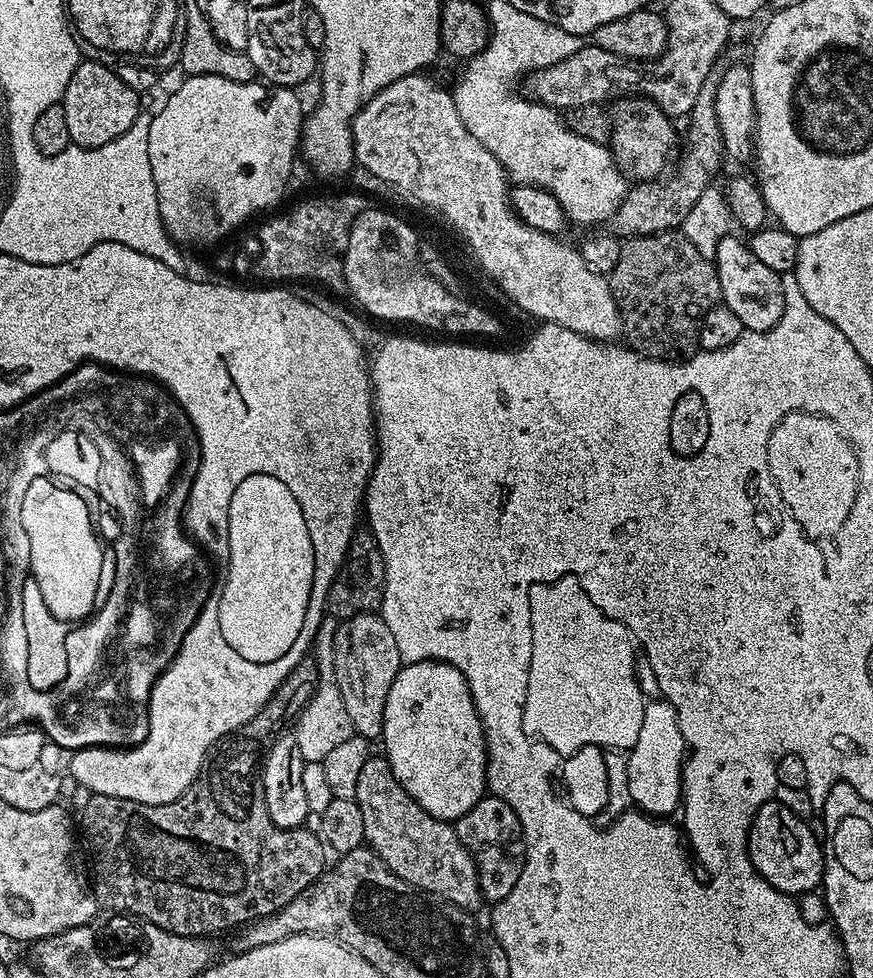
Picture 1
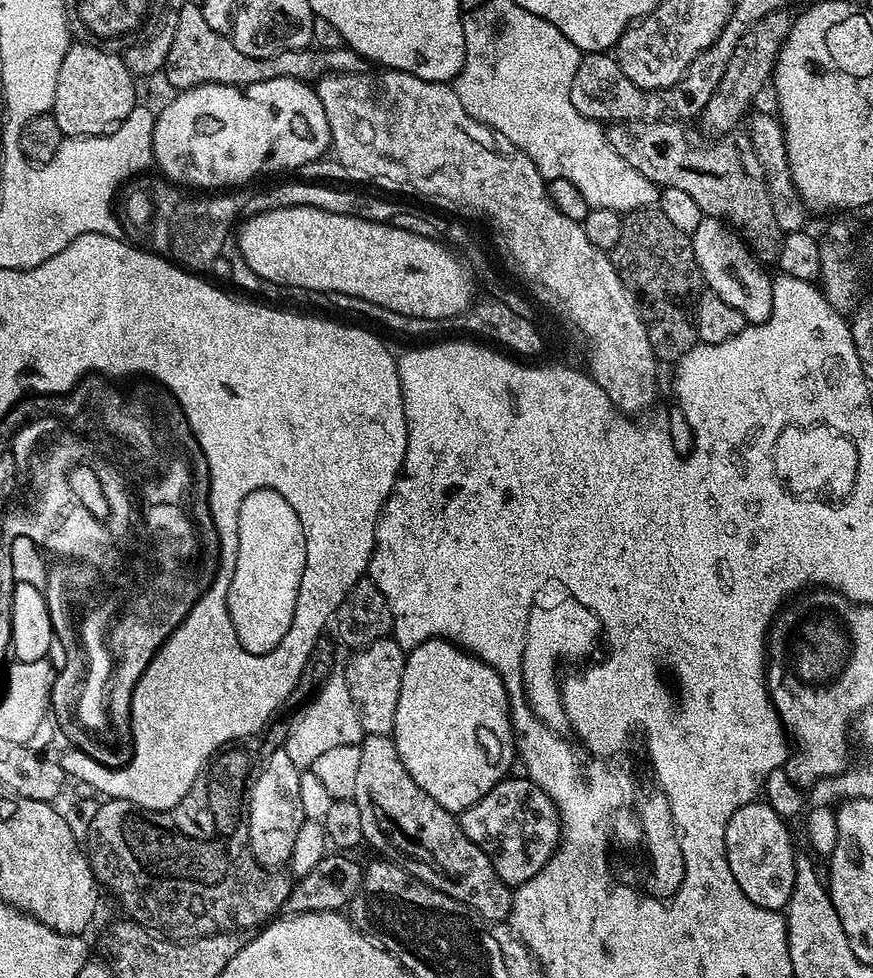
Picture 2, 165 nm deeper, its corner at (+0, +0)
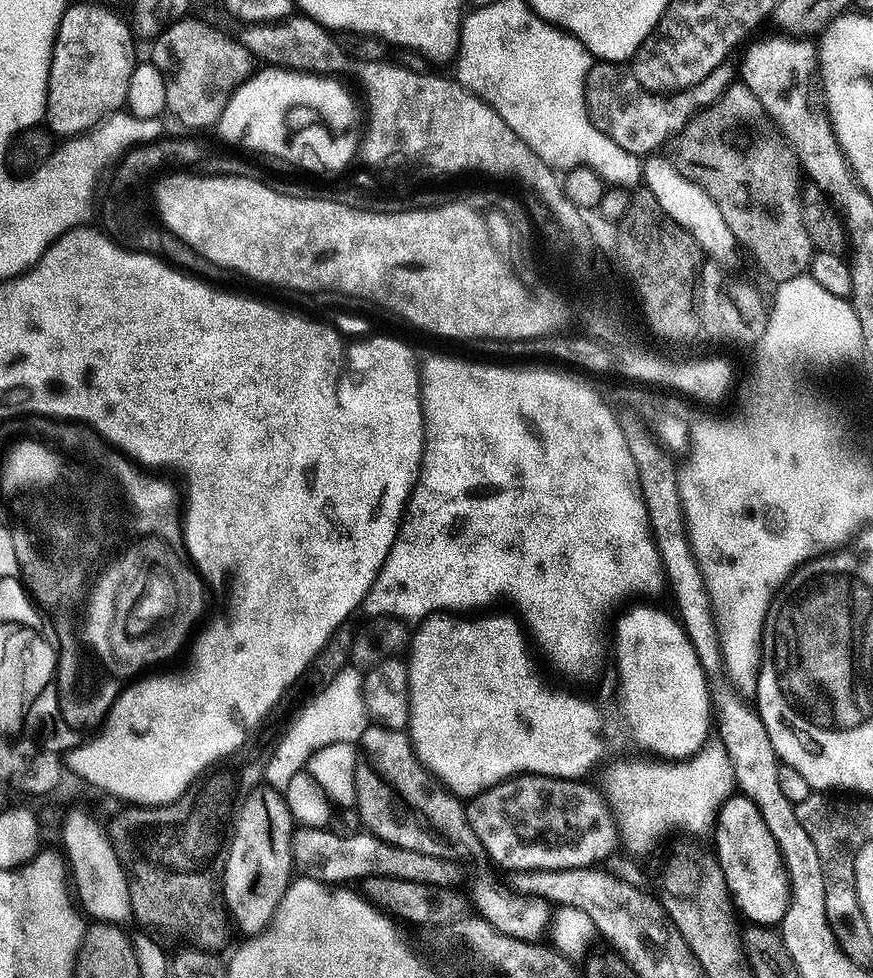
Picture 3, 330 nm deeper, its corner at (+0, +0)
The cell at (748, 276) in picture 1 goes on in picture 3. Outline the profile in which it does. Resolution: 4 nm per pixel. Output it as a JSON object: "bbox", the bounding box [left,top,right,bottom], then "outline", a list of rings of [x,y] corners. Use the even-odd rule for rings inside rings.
{"bbox":[641,154,736,258],"outline":[[[660,154],[649,155],[641,167],[641,179],[643,187],[651,193],[655,201],[658,202],[659,208],[666,213],[676,225],[683,226],[689,232],[695,247],[706,252],[714,258],[730,258],[736,251],[735,233],[732,232],[726,224],[725,218],[722,216],[717,204],[700,186],[694,182],[690,182],[684,175],[679,174],[678,170],[673,166],[667,157],[660,157]]]}

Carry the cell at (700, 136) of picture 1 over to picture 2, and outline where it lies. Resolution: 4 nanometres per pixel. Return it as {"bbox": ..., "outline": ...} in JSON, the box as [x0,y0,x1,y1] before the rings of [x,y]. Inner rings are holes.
{"bbox":[703,10,793,134],"outline":[[[788,10],[771,12],[766,14],[758,22],[754,22],[746,30],[746,34],[738,42],[735,52],[729,58],[719,73],[720,85],[715,85],[714,91],[709,95],[703,105],[705,112],[704,124],[712,134],[720,134],[725,130],[732,130],[736,123],[749,111],[748,103],[760,92],[764,83],[771,81],[774,76],[776,60],[780,56],[780,45],[786,42],[786,38],[792,29],[793,13]]]}

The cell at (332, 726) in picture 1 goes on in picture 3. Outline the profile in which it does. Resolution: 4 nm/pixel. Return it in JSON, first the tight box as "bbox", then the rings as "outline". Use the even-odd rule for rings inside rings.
{"bbox":[262,666,370,790],"outline":[[[345,666],[334,679],[329,680],[319,690],[313,691],[311,693],[312,697],[301,706],[300,713],[289,722],[288,729],[284,732],[284,737],[277,742],[276,749],[271,749],[268,764],[264,768],[262,777],[265,785],[282,790],[287,786],[290,778],[294,777],[294,774],[307,769],[308,759],[318,750],[322,750],[322,746],[334,746],[334,742],[356,744],[360,741],[362,734],[370,726],[370,717],[364,706],[364,677],[361,669],[358,670],[352,667]]]}

